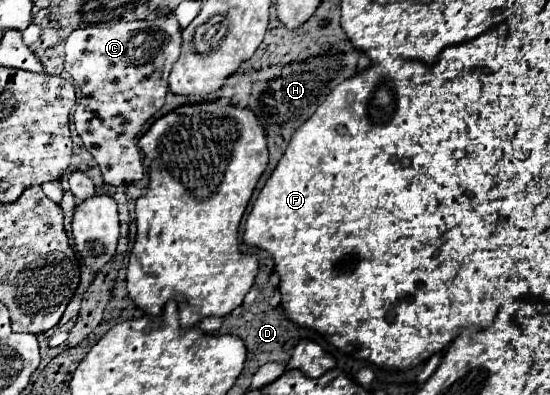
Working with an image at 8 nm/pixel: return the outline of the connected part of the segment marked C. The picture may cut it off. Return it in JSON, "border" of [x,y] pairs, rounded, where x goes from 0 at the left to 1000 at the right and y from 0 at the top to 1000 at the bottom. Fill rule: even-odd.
{"border":[[[320,41],[142,71],[124,91],[116,172],[149,233],[135,284],[135,319],[178,410],[193,466],[225,471],[258,456],[251,339],[302,258],[305,187],[324,137],[327,66]]]}

